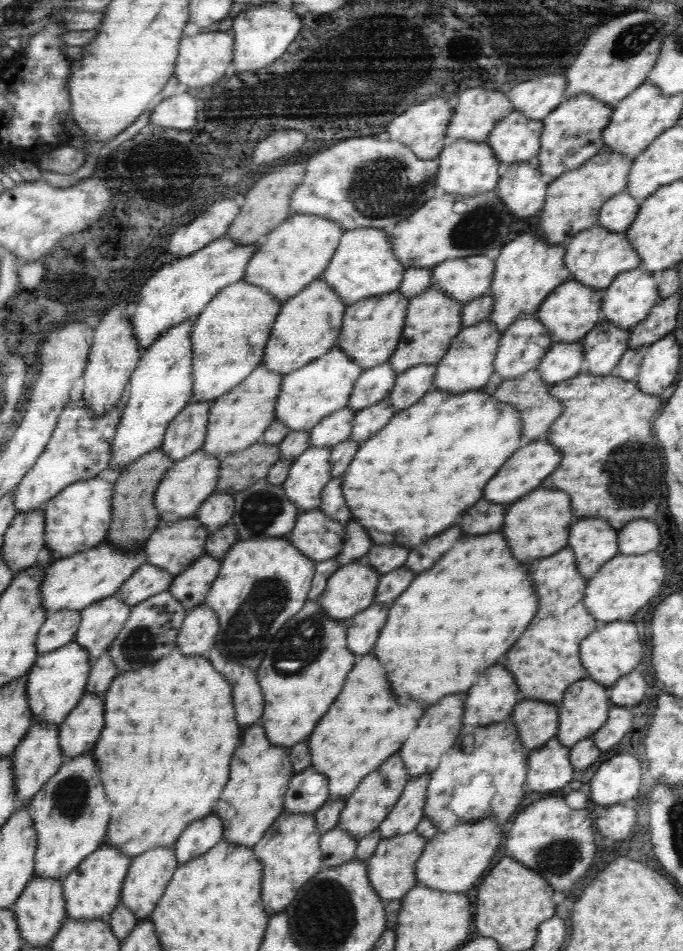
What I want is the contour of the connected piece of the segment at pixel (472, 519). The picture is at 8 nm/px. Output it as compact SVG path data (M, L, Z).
M478 500L476 506L466 510L462 516L460 528L462 536L478 536L478 534L490 534L500 530L502 526L502 506L490 504L486 500Z

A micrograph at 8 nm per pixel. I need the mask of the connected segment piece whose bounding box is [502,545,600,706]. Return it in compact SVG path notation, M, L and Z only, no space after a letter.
M569 545L550 555L550 558L530 562L530 568L530 578L534 580L538 594L538 612L526 632L510 648L502 664L514 676L516 686L526 700L542 700L558 706L558 702L562 702L562 692L570 684L589 678L578 660L578 648L594 626L597 628L600 624L596 624L598 621L586 610L584 595L587 581L578 572L576 558Z

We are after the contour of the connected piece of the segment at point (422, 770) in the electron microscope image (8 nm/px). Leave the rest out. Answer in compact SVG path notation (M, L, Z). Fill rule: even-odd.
M446 696L444 700L438 700L434 706L428 706L428 716L424 714L418 720L416 730L412 730L410 738L400 748L400 758L404 760L404 769L410 778L426 776L439 766L442 754L445 754L454 745L462 728L462 712L464 704L458 696Z

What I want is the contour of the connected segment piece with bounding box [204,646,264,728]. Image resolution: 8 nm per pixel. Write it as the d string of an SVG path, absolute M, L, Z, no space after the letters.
M216 646L204 656L206 660L210 660L214 670L226 678L226 682L232 688L234 708L240 708L236 710L238 726L250 728L262 716L262 706L264 706L258 678L252 674L253 669L238 664L236 660L230 660Z

